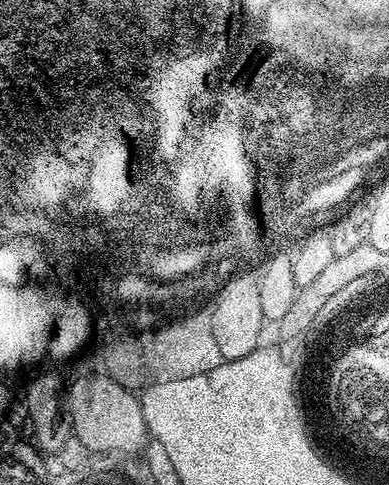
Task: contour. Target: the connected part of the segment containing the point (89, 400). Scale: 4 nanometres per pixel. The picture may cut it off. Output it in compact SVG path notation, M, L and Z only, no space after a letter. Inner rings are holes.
M107 375L81 377L67 389L67 413L75 436L93 455L115 453L140 454L145 440L151 437L138 394L125 389Z

